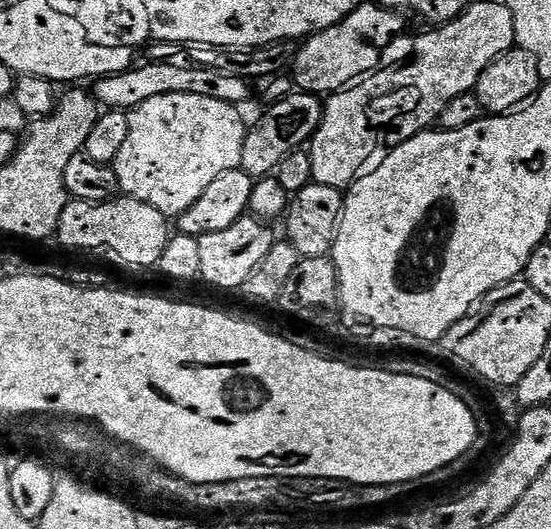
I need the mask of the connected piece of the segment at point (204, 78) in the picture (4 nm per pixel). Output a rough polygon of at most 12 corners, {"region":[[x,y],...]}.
{"region":[[178,61],[144,62],[101,76],[92,94],[125,112],[172,93],[235,105],[243,76]]}

